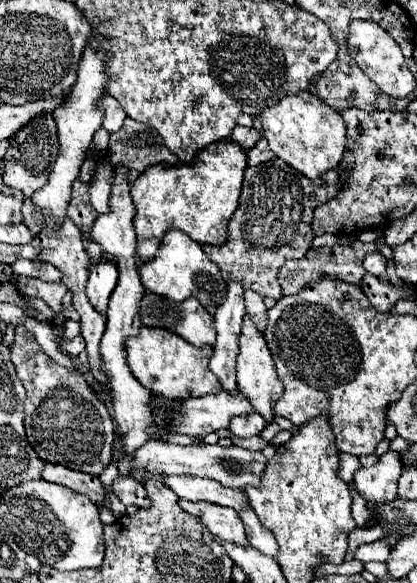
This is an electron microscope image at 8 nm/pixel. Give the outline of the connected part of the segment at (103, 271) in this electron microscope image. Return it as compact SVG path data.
M102 261L90 265L90 279L86 285L86 295L100 315L106 315L110 295L118 283L118 267L112 261Z

